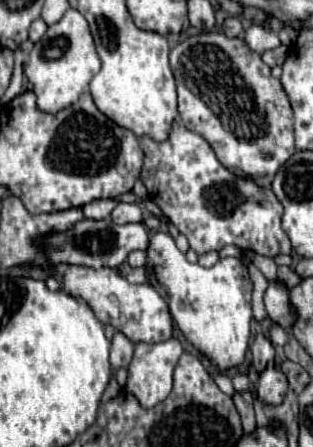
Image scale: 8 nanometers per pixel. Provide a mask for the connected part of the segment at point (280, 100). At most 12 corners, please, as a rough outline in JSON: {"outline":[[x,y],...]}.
{"outline":[[240,37],[170,51],[178,113],[238,177],[270,187],[292,107]]}

